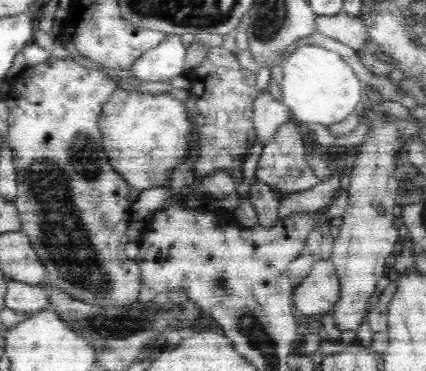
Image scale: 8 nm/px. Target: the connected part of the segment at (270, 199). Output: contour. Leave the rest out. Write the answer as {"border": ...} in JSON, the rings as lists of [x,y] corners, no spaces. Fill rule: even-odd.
{"border":[[[256,178],[252,180],[248,194],[258,214],[258,224],[265,228],[274,227],[280,219],[278,208],[282,197],[275,196],[268,184],[259,182]]]}

